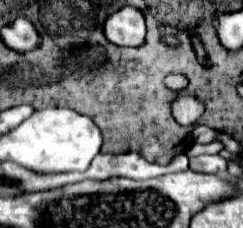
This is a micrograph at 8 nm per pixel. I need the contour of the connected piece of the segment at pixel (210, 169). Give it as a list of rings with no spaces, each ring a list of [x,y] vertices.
[[[203,154],[203,156],[191,158],[191,170],[203,172],[203,174],[223,174],[223,172],[227,172],[227,166],[219,154],[215,154],[215,156]]]

